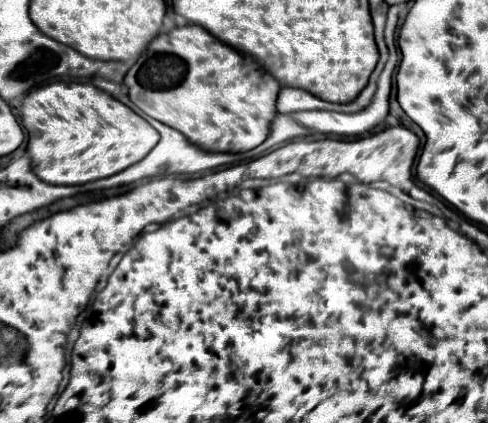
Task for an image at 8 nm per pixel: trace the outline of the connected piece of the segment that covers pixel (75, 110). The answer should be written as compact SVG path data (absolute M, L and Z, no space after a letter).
M53 82L29 92L21 106L21 122L29 134L27 154L31 158L33 172L49 184L73 186L113 176L115 172L143 160L159 142L159 132L147 120L107 92L83 82Z

